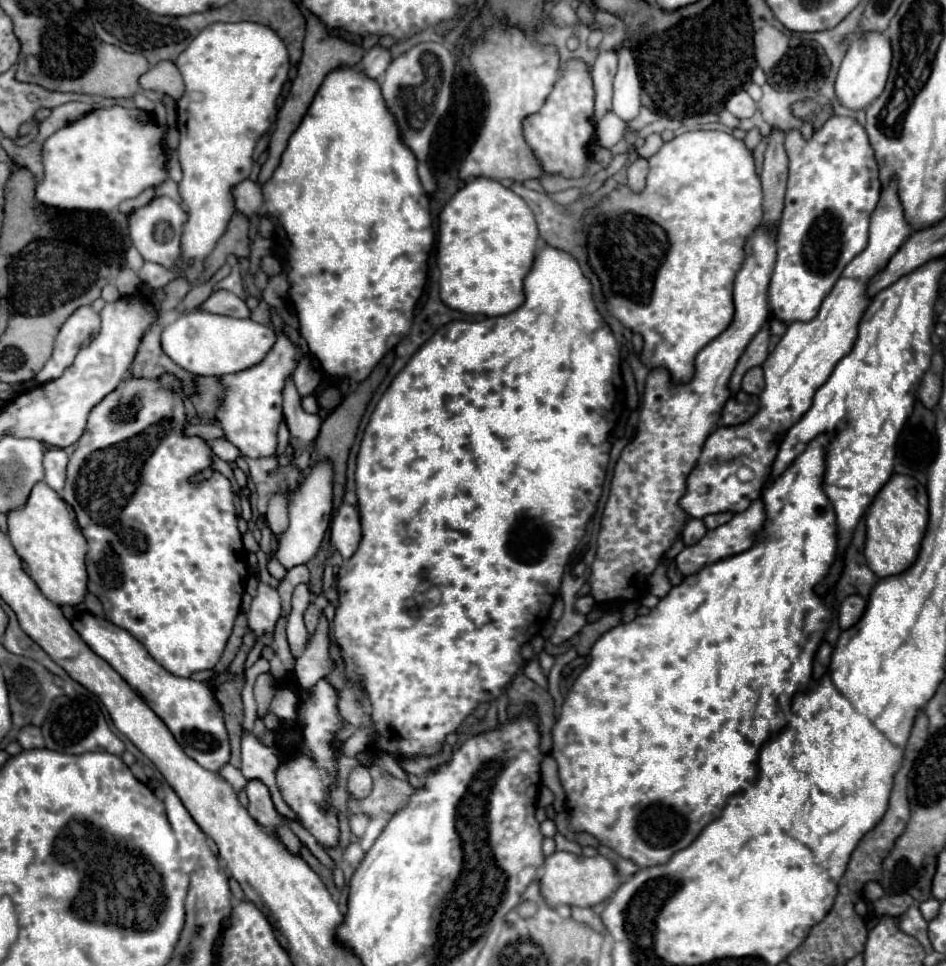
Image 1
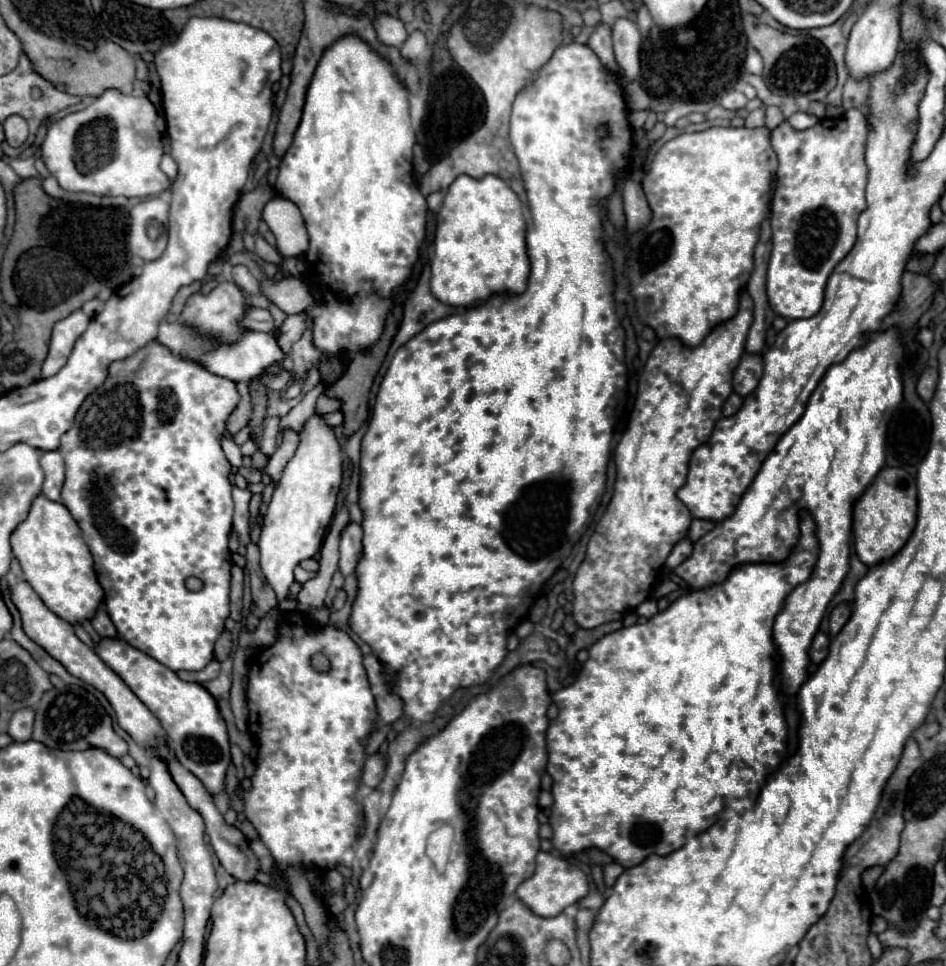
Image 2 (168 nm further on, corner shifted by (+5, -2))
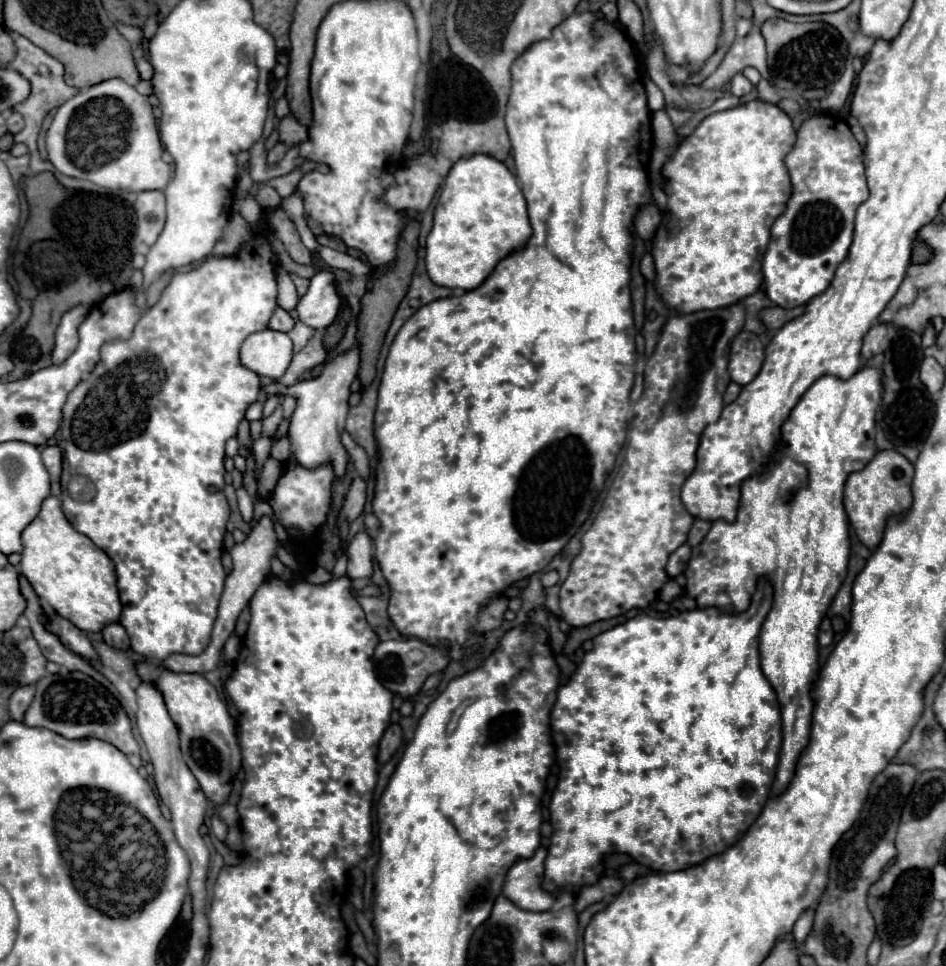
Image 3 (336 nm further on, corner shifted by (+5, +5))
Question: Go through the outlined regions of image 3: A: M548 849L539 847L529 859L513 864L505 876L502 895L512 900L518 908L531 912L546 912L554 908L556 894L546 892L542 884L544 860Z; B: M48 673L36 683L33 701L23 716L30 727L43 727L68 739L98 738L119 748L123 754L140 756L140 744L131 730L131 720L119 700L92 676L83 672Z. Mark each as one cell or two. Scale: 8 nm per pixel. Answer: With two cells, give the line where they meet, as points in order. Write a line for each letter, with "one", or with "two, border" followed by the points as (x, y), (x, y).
A: one
B: one

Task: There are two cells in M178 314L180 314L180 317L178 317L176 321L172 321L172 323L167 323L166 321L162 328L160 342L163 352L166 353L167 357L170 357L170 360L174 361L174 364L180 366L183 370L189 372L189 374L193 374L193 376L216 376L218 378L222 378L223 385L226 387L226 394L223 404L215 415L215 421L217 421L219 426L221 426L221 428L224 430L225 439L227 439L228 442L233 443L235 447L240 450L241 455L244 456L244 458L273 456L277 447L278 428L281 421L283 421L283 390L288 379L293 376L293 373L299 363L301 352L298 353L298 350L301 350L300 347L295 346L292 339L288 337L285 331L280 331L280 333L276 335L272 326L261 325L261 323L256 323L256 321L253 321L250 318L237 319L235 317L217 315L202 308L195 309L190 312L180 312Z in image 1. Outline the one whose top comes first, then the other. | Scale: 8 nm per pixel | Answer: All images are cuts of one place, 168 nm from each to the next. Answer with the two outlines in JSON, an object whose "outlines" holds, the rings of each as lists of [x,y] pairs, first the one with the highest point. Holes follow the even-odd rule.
{"outlines":[[[[202,308],[178,314],[180,317],[176,321],[164,323],[160,337],[161,347],[174,364],[193,376],[221,378],[254,367],[266,357],[277,341],[272,326],[261,325],[250,318],[217,315]]],[[[285,331],[277,335],[276,344],[254,367],[222,376],[226,387],[224,402],[215,421],[224,430],[225,439],[250,458],[271,457],[277,447],[278,428],[283,421],[283,390],[299,363],[300,347],[295,346]]]]}

